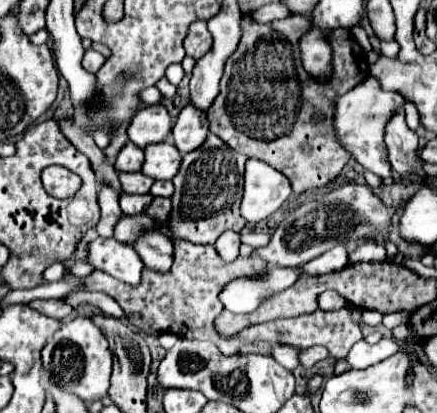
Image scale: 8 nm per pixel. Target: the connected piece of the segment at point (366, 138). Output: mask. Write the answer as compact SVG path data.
M367 76L363 84L355 86L351 92L337 96L335 100L335 116L333 126L337 130L339 144L351 152L351 156L369 172L377 174L379 178L391 176L391 164L387 160L387 148L383 142L385 136L385 124L393 118L393 112L405 106L405 98L397 92L385 92L381 90L381 84L377 84L375 76Z

